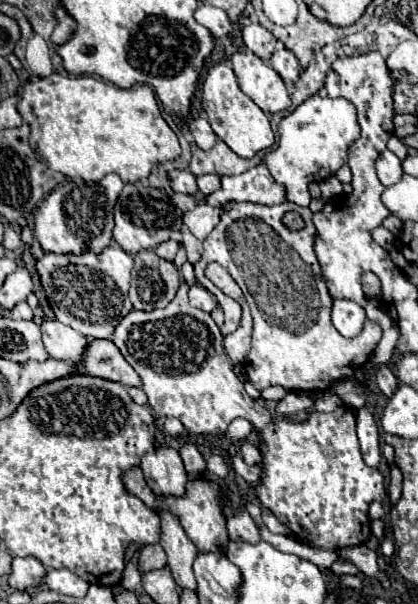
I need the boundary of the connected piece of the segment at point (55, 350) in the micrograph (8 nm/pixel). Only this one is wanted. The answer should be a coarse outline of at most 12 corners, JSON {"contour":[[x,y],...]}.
{"contour":[[43,321],[43,343],[57,361],[81,365],[87,337],[69,325]]}

